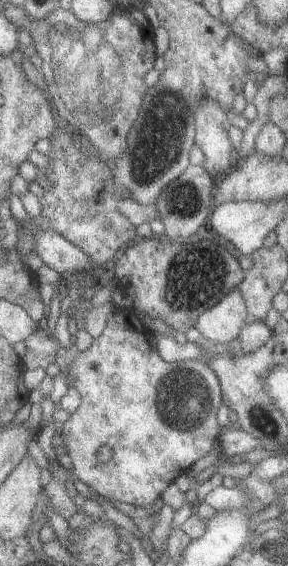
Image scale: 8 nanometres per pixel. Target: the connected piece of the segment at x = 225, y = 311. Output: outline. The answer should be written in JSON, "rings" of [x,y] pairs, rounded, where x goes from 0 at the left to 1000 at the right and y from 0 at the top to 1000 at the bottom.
{"rings":[[[819,507],[743,542],[688,558],[674,578],[729,602],[785,606],[826,595],[840,580],[868,567],[858,542]]]}

